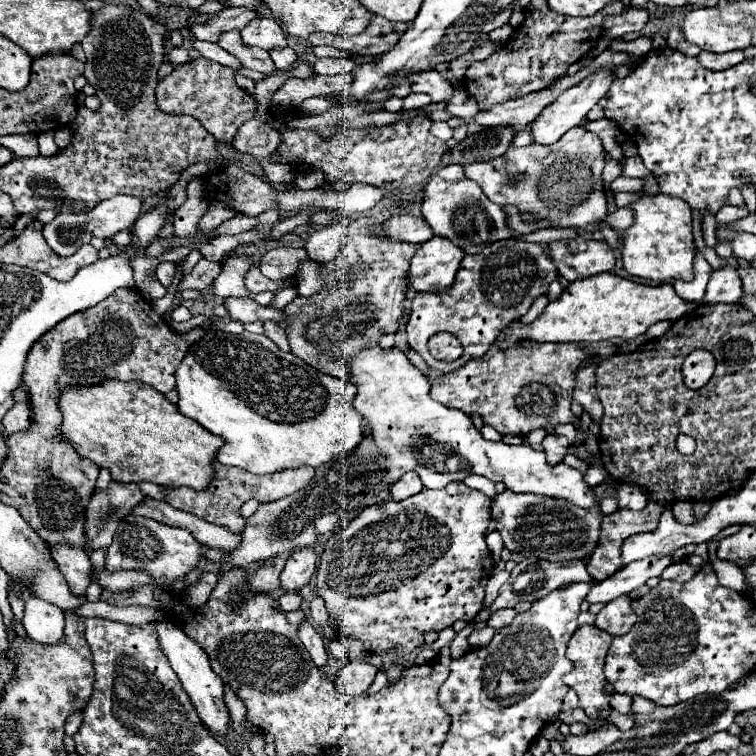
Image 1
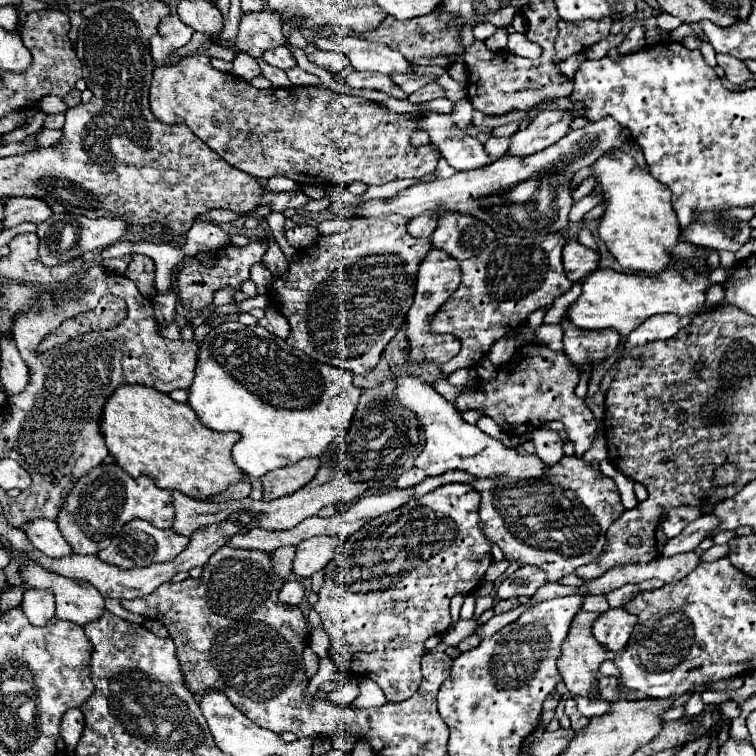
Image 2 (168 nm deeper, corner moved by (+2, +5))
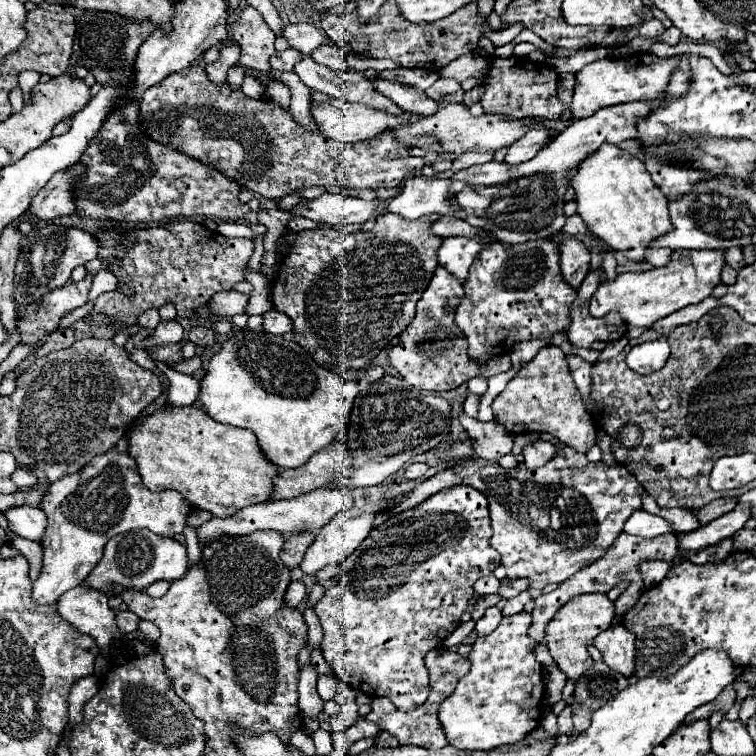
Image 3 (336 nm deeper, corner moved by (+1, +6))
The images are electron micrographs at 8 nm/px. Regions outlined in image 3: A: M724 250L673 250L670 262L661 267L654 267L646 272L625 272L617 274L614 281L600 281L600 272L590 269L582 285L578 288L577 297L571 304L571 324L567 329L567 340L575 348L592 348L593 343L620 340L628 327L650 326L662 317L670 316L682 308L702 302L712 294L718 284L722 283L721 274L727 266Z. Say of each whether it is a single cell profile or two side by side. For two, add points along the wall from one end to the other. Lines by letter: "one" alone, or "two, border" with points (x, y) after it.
A: two, border (601, 282), (589, 299), (589, 313), (600, 318), (616, 311), (629, 326)

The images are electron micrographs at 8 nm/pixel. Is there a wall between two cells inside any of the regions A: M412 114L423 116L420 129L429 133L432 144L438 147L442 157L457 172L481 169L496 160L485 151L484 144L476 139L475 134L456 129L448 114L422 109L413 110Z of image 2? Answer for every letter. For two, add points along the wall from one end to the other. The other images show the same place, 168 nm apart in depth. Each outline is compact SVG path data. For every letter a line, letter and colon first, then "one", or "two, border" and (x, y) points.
A: one

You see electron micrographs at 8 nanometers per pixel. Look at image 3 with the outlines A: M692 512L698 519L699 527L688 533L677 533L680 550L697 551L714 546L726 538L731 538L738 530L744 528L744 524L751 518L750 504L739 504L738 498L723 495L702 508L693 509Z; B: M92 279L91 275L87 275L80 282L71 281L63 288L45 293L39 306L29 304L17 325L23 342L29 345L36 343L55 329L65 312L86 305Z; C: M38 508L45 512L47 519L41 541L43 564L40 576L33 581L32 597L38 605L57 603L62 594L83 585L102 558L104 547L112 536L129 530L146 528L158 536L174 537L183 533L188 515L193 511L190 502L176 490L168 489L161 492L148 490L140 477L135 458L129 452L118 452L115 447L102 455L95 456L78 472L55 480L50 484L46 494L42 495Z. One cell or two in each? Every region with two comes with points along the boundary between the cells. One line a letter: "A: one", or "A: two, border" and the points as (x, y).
A: two, border (738, 504), (721, 516), (699, 526)
B: one
C: one

